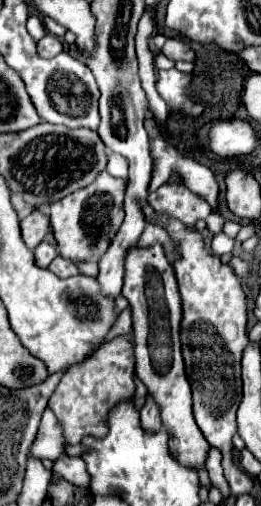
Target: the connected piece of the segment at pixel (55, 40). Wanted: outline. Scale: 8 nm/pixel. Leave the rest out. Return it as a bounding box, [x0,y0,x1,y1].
[37,33,63,59]

